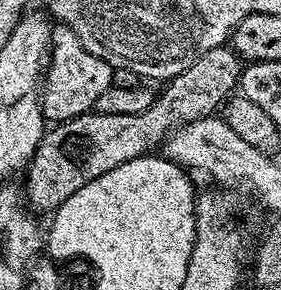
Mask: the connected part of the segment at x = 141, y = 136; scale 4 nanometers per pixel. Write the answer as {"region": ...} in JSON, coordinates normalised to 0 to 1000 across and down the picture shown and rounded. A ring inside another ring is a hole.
{"region":[[[811,152],[740,166],[740,179],[726,179],[726,193],[712,193],[683,221],[669,221],[669,234],[655,234],[655,248],[601,272],[580,293],[591,300],[580,303],[577,324],[569,310],[552,334],[548,355],[512,386],[484,386],[484,400],[324,386],[270,400],[238,421],[181,431],[153,462],[85,607],[85,617],[93,614],[85,666],[107,717],[139,734],[167,731],[167,738],[203,724],[228,690],[242,690],[256,676],[260,662],[278,662],[302,634],[349,617],[374,593],[391,593],[399,579],[413,579],[456,552],[516,541],[527,528],[559,521],[548,514],[559,503],[566,514],[637,434],[669,428],[683,414],[751,403],[772,383],[762,376],[772,366],[779,376],[804,341],[851,307],[865,238],[861,203]]]}

